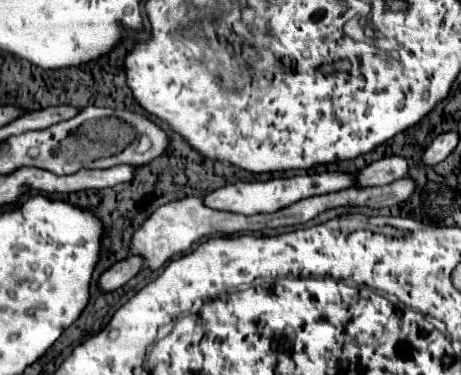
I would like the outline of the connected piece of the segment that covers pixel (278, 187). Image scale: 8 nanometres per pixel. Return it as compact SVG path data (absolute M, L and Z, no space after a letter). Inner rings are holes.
M314 173L314 175L298 175L298 177L282 177L282 179L270 179L270 181L256 181L256 183L232 183L222 189L216 189L202 197L202 203L216 211L230 211L240 215L256 215L256 213L276 213L284 207L290 207L304 197L314 197L322 193L334 193L350 187L350 181L354 181L354 175L350 173Z

